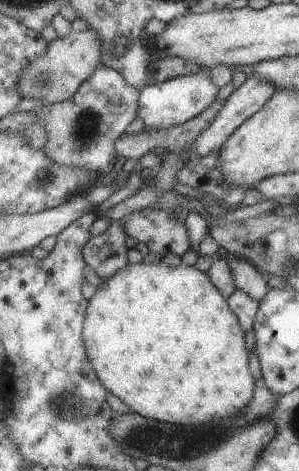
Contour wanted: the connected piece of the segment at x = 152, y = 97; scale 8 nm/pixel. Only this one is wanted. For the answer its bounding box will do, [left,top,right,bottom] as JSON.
[140,69,219,129]

